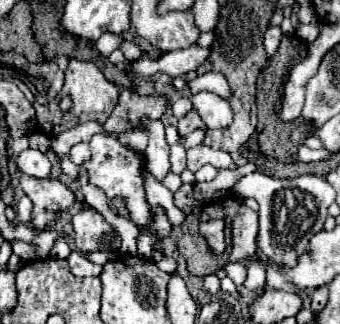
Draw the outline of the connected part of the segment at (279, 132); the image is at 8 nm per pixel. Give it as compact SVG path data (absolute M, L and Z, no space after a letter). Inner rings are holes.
M283 36L277 54L269 60L265 70L261 72L259 84L257 84L257 110L259 110L259 124L257 124L257 134L259 134L259 148L265 156L271 156L275 160L284 163L297 162L297 151L305 144L309 136L315 134L315 126L309 124L305 118L297 118L284 122L279 119L281 110L281 98L283 98L283 84L287 82L287 75L293 62L293 54L299 52L299 38L297 36Z

